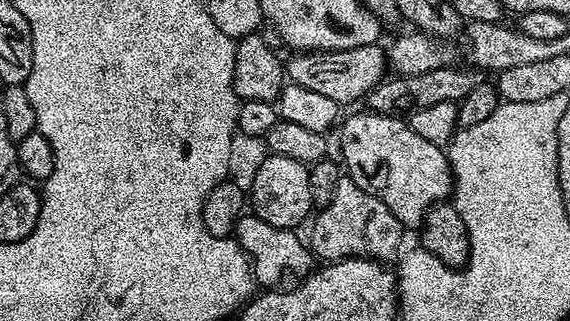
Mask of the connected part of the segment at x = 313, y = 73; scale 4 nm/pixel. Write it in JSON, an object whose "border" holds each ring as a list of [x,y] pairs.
{"border":[[[380,43],[355,46],[351,50],[334,52],[297,52],[284,61],[288,83],[304,86],[331,98],[338,106],[364,101],[371,89],[387,76],[387,52]]]}

